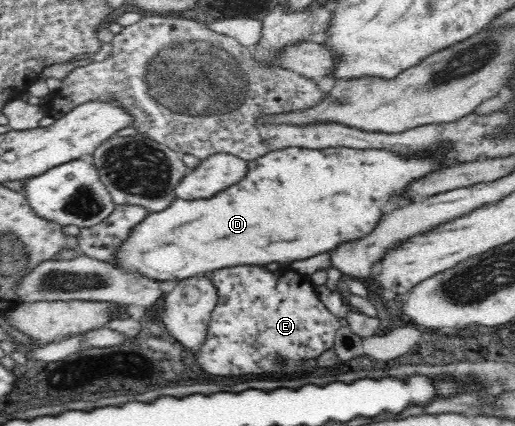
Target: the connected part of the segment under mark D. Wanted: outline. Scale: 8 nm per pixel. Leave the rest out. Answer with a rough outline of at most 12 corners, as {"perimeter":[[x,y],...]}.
{"perimeter":[[280,149],[149,212],[111,265],[154,281],[306,261],[408,181],[390,151]]}

